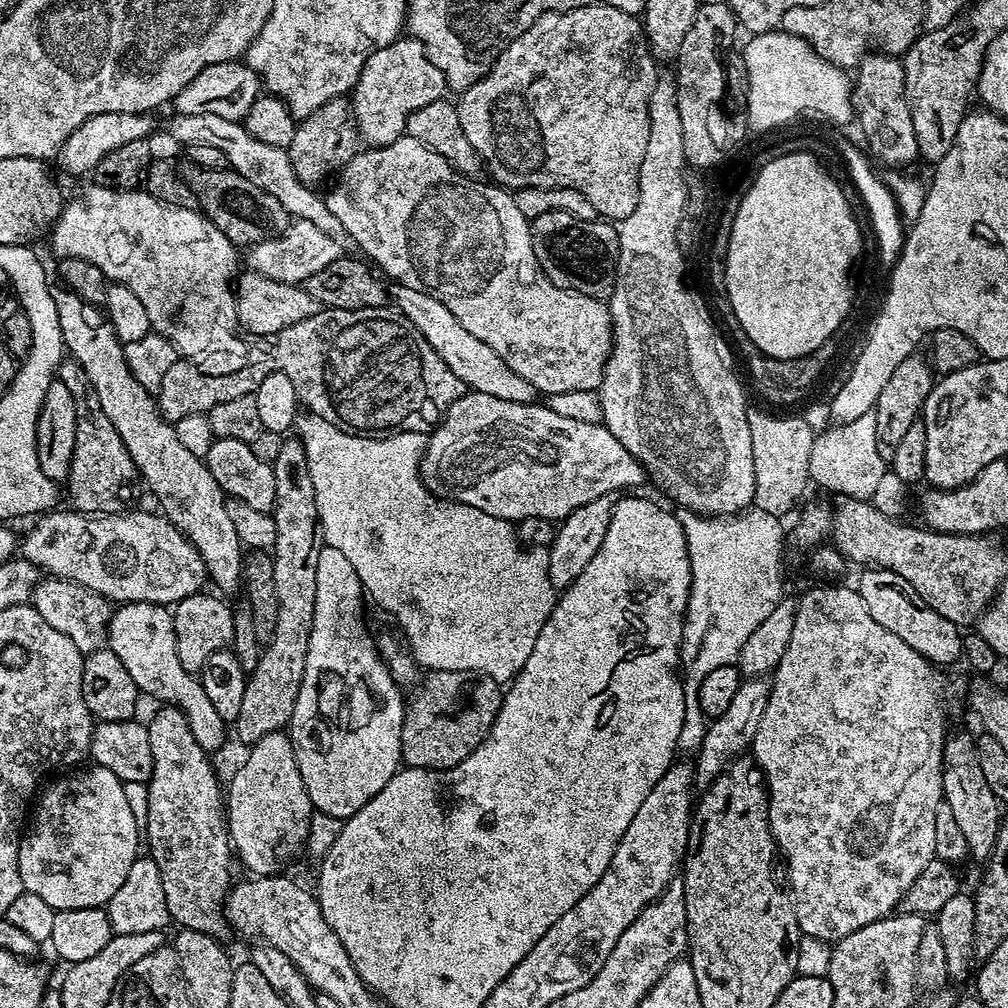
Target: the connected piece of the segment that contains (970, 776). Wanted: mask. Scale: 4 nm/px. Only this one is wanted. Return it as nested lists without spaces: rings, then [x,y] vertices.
[[[960,732],[957,736],[949,735],[944,741],[944,803],[950,806],[954,818],[958,821],[958,827],[966,837],[969,857],[974,861],[987,861],[992,855],[1000,821],[1002,819],[1002,802],[990,790],[985,775],[982,774],[982,766],[978,766],[977,741],[972,740],[968,732]]]

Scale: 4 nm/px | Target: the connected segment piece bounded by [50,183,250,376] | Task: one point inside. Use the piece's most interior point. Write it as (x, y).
(180, 266)

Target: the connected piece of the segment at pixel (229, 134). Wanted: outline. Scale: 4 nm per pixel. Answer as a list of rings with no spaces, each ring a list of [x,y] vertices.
[[[176,114],[168,124],[168,132],[181,146],[197,144],[198,146],[215,146],[226,154],[228,167],[233,172],[242,174],[246,182],[254,182],[266,194],[274,194],[278,202],[282,202],[285,213],[294,218],[296,215],[296,188],[302,182],[298,174],[294,174],[294,166],[290,166],[290,158],[286,148],[270,146],[266,142],[258,142],[258,138],[248,133],[239,120],[217,118],[215,114]]]

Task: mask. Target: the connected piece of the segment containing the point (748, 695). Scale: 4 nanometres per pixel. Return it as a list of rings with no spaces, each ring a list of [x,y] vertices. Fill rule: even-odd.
[[[747,677],[734,694],[726,713],[715,717],[704,732],[703,741],[696,750],[697,760],[693,763],[693,777],[699,789],[705,789],[724,772],[736,757],[743,755],[752,744],[754,735],[762,722],[763,711],[769,702],[772,682],[769,677]]]

